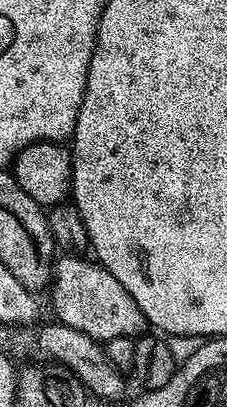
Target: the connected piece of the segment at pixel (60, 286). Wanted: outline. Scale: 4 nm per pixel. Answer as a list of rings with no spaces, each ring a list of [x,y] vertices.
[[[85,255],[73,256],[77,257],[65,257],[62,261],[60,258],[53,270],[51,290],[53,289],[53,309],[57,312],[57,315],[55,315],[56,320],[87,332],[89,336],[102,343],[107,343],[111,339],[119,339],[120,337],[136,338],[138,335],[144,334],[147,329],[145,312],[123,287],[123,283],[119,283],[119,279],[115,279],[115,275],[107,272],[105,266],[96,260],[90,259],[88,261],[87,258],[81,257]]]

